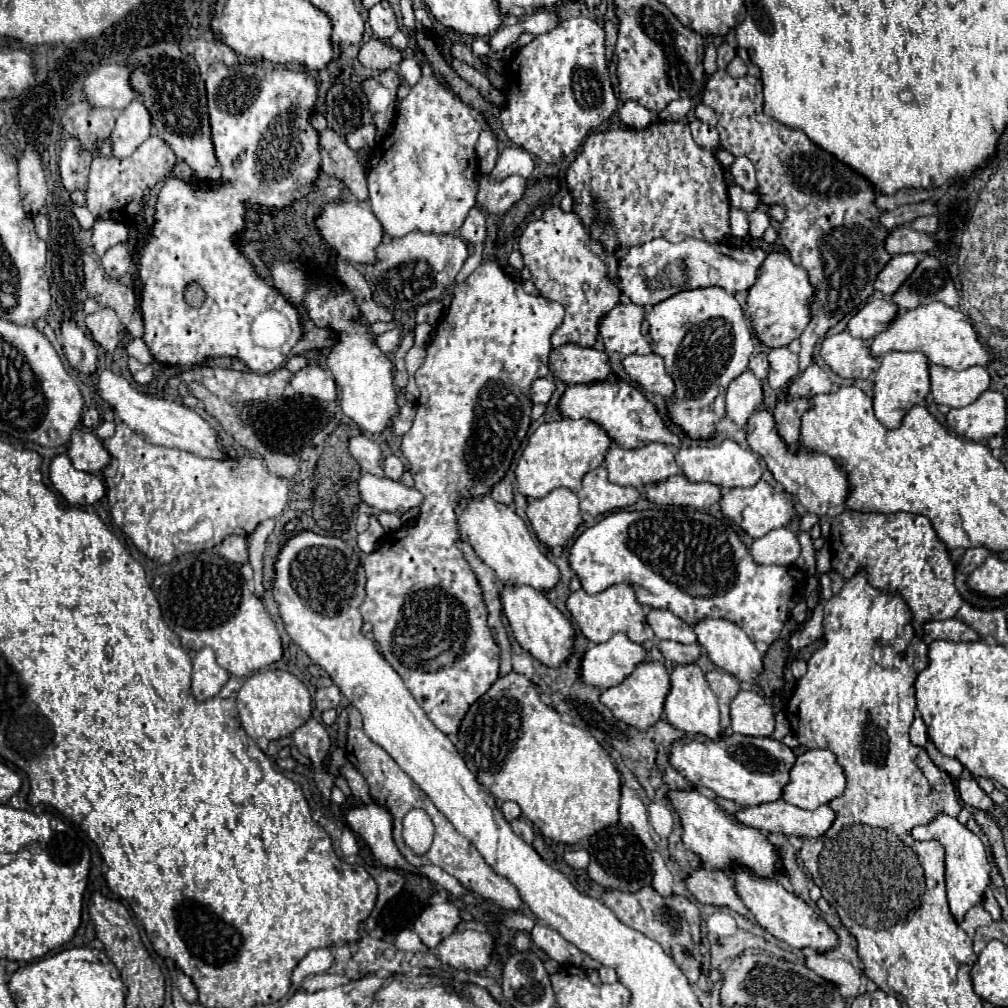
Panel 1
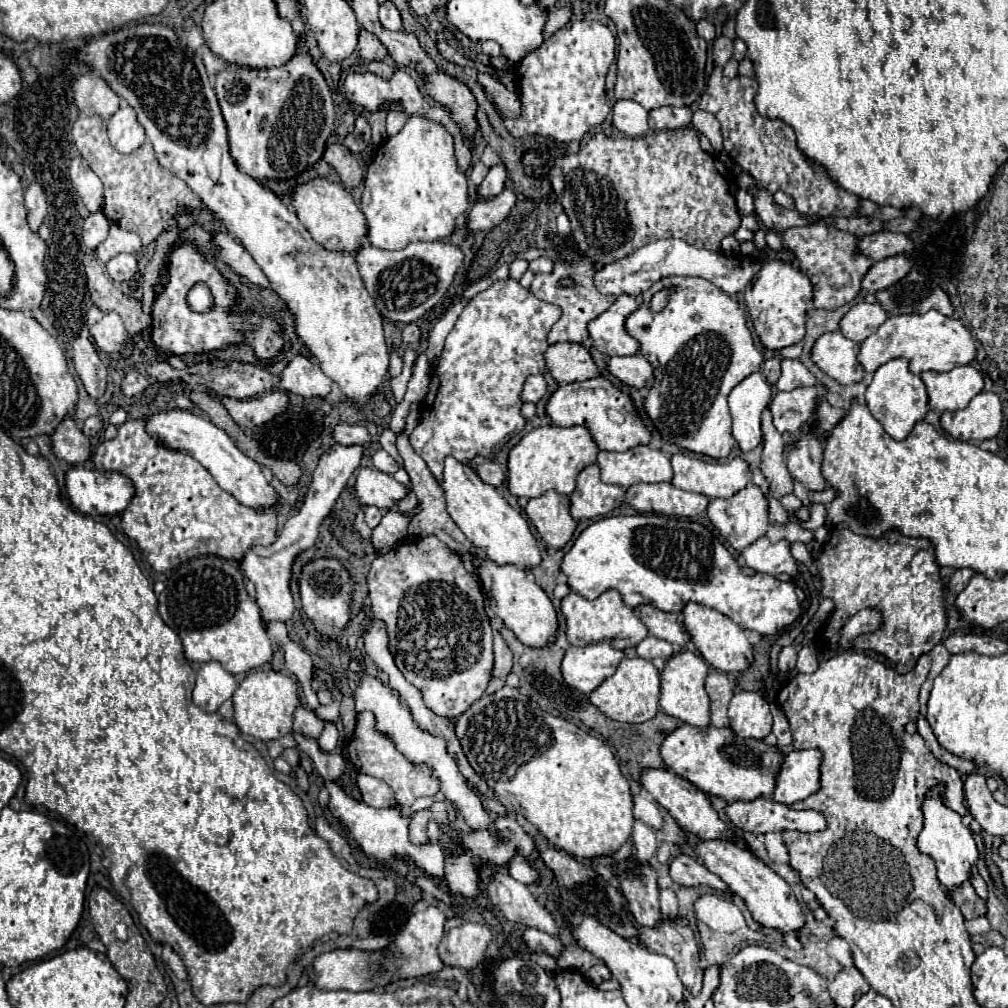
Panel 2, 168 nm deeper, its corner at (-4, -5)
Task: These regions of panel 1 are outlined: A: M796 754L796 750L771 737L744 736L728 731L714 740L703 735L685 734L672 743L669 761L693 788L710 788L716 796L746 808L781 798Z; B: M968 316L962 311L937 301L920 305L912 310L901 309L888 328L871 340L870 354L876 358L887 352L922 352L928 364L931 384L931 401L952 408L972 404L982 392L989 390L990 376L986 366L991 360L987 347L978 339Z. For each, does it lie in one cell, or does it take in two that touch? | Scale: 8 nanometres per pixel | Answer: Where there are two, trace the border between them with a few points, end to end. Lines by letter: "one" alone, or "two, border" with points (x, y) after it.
A: one
B: two, border (931, 365), (944, 365), (956, 370), (976, 364), (985, 367)

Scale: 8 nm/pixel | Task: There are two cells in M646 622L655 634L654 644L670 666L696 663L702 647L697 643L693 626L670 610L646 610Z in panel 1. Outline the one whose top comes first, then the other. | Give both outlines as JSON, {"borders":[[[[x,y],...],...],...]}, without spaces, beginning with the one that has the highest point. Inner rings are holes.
{"borders":[[[[646,610],[646,622],[655,634],[655,640],[672,640],[680,644],[697,644],[693,626],[675,616],[670,610]]],[[[657,639],[654,640],[654,644],[670,666],[696,663],[703,653],[703,649],[698,643],[686,645],[672,640]]]]}

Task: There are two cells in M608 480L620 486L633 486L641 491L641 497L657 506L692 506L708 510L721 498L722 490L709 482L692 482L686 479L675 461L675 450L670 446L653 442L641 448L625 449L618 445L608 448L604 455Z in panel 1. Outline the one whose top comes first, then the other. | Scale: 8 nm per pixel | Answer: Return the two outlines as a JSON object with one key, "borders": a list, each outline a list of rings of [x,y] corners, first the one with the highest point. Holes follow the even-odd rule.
{"borders":[[[[653,442],[642,446],[641,448],[625,449],[618,445],[608,448],[604,455],[605,468],[608,474],[608,480],[613,484],[620,486],[633,486],[641,490],[644,485],[661,482],[675,474],[681,474],[681,468],[675,461],[675,450],[670,446]]],[[[683,473],[641,488],[641,497],[657,506],[692,506],[708,510],[721,498],[722,490],[709,482],[692,482]]]]}

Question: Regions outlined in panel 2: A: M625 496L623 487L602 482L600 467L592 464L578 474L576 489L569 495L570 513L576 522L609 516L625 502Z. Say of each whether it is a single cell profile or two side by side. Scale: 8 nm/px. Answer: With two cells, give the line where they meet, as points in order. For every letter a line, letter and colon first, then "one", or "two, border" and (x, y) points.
A: one

